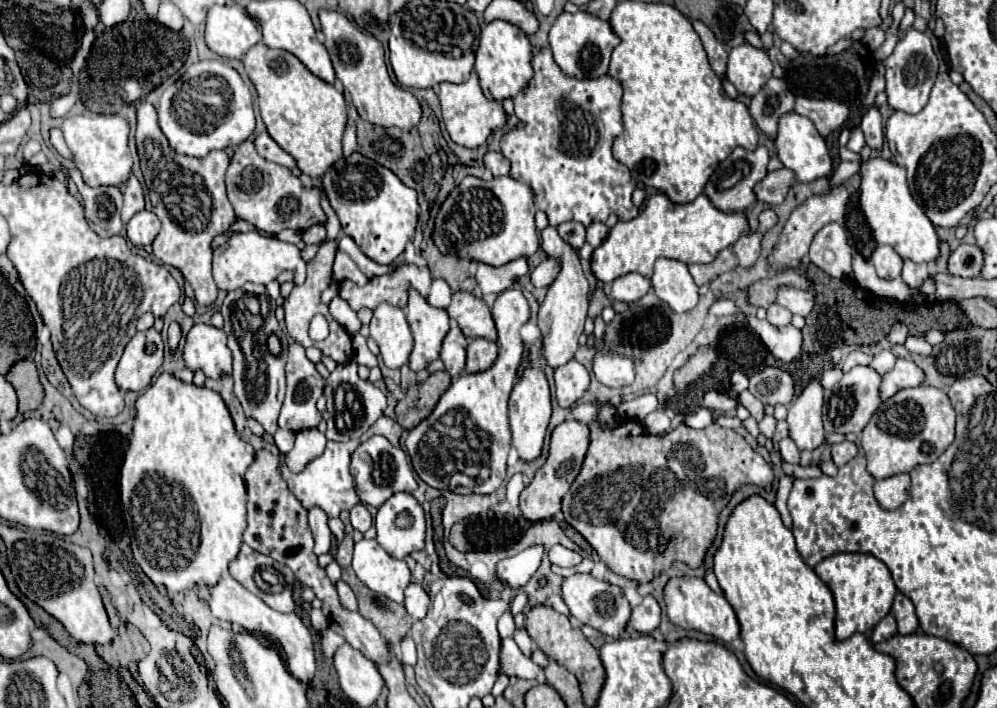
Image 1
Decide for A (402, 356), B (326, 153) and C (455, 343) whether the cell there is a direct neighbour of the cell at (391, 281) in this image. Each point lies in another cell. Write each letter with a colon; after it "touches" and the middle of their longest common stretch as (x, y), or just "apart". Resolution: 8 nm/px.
A: touches (390, 305)
B: apart
C: apart

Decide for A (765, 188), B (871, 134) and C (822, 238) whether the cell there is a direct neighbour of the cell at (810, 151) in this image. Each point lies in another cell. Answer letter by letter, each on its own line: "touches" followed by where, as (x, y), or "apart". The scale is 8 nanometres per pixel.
A: touches (791, 171)
B: apart
C: apart

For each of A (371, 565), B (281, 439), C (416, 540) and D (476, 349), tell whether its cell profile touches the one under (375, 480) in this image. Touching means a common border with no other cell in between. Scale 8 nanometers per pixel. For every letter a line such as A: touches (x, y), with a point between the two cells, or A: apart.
A: apart
B: apart
C: touches (392, 495)
D: apart

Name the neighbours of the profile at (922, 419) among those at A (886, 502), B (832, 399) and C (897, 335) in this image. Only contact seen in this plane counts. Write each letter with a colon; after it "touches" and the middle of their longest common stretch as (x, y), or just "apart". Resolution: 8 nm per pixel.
A: touches (892, 475)
B: touches (870, 418)
C: apart

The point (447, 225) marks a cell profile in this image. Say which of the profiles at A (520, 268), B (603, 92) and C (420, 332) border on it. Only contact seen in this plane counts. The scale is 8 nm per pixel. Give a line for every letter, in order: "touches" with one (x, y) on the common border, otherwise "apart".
A: touches (504, 264)
B: touches (529, 186)
C: apart

